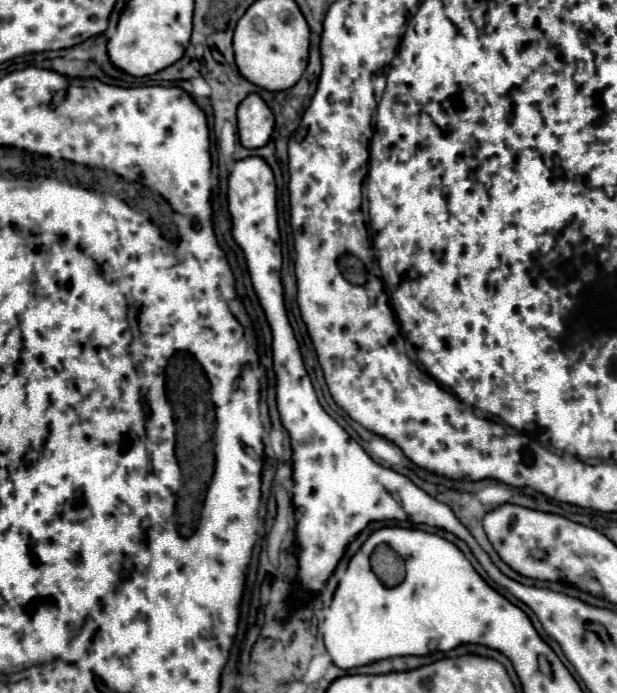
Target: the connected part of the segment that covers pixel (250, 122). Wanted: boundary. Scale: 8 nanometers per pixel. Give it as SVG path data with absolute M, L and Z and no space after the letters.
M250 93L238 105L238 135L248 149L264 147L274 131L274 115L260 95Z

